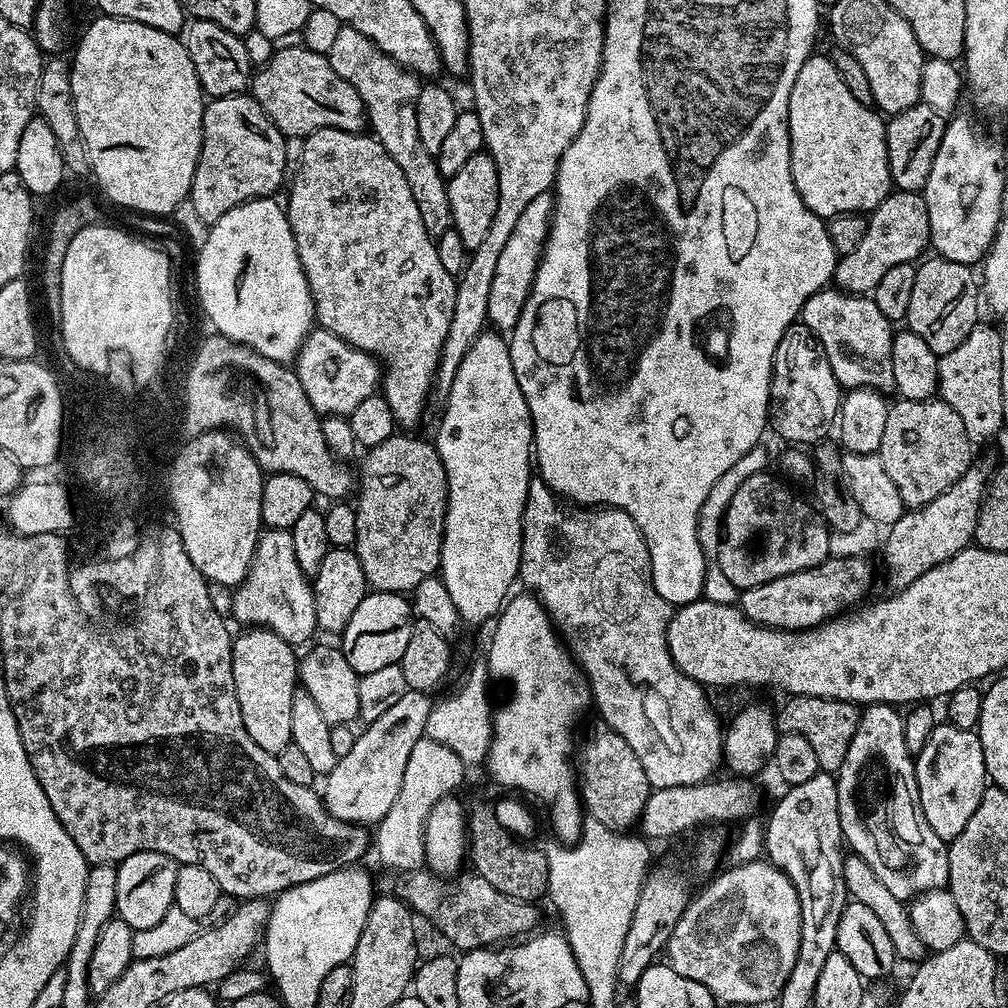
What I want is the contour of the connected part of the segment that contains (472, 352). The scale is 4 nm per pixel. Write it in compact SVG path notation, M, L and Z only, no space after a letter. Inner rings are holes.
M492 330L481 332L470 350L466 350L466 358L462 358L458 374L454 374L454 382L447 388L446 396L448 401L440 416L440 429L434 435L448 483L438 575L458 608L461 621L465 625L484 624L503 609L513 591L512 583L517 583L522 554L524 503L528 482L534 476L532 415L528 412L528 403L514 374L508 340Z

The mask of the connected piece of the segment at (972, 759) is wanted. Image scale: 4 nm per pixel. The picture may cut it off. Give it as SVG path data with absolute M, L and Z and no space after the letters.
M947 722L937 723L929 740L914 759L918 765L916 781L922 814L938 838L951 842L962 834L974 810L978 810L978 802L982 802L982 794L989 783L979 735Z

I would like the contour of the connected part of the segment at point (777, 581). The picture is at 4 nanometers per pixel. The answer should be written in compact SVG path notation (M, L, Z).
M829 556L813 568L798 570L794 574L782 574L782 578L774 578L762 586L743 589L738 596L738 607L741 614L750 618L750 622L767 628L781 628L788 632L803 632L805 628L817 628L818 625L828 623L829 620L847 613L853 606L861 603L859 600L867 594L868 587L872 584L870 561L871 559L863 556Z

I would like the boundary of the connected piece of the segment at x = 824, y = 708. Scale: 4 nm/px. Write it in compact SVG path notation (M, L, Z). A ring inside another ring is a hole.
M788 696L785 701L776 712L777 729L781 733L802 734L818 757L820 771L833 774L839 772L842 762L846 762L846 750L850 750L850 738L854 738L854 730L858 730L861 709L845 700L817 696Z

